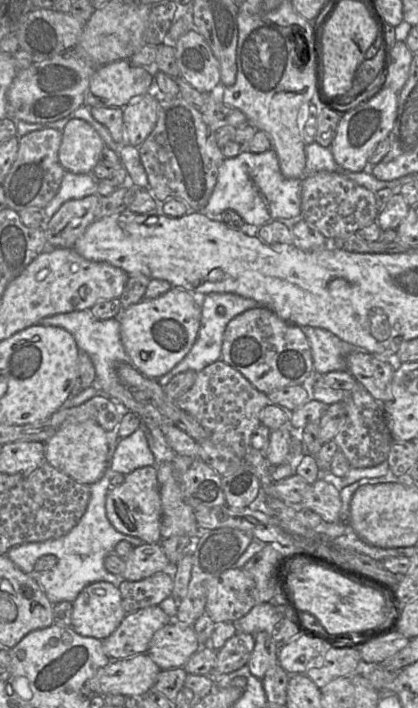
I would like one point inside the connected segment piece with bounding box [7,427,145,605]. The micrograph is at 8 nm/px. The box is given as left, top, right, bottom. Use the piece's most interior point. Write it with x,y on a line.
81,553

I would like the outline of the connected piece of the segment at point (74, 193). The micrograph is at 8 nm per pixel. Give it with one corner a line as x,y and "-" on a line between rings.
65,171
56,195
42,209
43,214
50,219
66,201
81,199
96,193
97,182
90,174
74,174

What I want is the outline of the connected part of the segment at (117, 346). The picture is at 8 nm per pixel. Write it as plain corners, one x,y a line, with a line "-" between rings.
86,309
46,317
37,324
63,328
74,337
78,348
87,353
93,363
96,372
98,394
109,397
109,392
112,390
112,387
121,383
116,373
116,365
119,362
131,364
131,359
121,342
120,323
117,318
99,320
94,317
91,309

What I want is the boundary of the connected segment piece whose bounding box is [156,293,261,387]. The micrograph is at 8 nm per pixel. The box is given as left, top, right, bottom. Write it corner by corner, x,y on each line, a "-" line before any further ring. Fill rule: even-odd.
210,293
198,298
201,302
201,320
198,336
187,355
171,371
156,379
162,387
166,386
168,382
179,373
188,370
193,370
198,373
206,366
221,359
223,335
227,324
234,317
242,314
243,312
261,306
253,299
244,298
233,293
-
218,306
223,306
225,308
225,315
220,316
217,314

